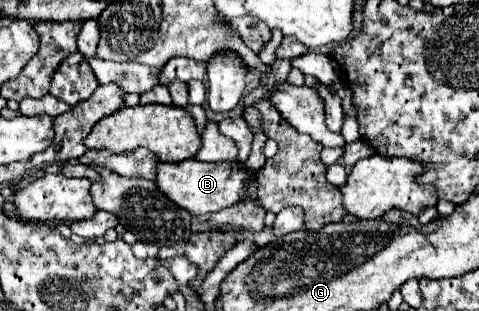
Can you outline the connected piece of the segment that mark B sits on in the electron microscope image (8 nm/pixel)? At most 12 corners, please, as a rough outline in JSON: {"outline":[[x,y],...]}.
{"outline":[[158,162],[156,186],[202,216],[244,196],[248,168]]}

